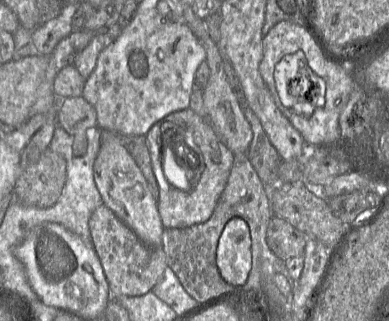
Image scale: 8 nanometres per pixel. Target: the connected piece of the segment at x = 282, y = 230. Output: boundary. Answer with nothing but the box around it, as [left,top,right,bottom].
[267,216,307,260]

